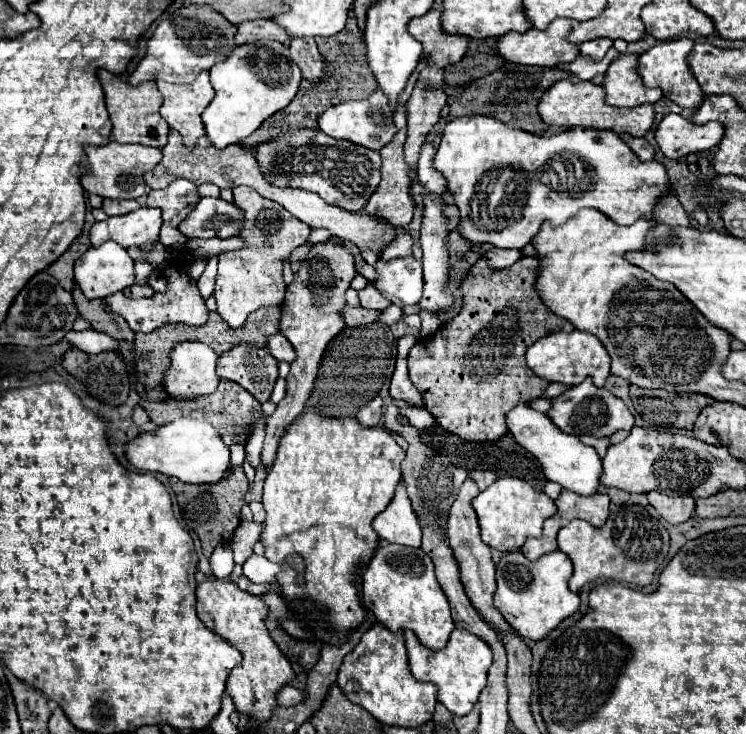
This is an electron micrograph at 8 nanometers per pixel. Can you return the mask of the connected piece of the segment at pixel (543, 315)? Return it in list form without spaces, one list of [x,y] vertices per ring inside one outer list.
[[[522,256],[516,264],[512,264],[510,268],[502,268],[502,270],[490,268],[488,260],[480,258],[470,268],[468,276],[464,278],[460,286],[462,290],[460,314],[452,322],[438,328],[434,336],[422,338],[416,342],[416,346],[412,346],[408,354],[410,380],[422,394],[422,406],[436,418],[436,422],[444,430],[464,440],[470,440],[470,442],[494,442],[508,432],[506,414],[516,404],[520,402],[530,404],[532,400],[544,396],[550,382],[538,378],[528,368],[524,352],[532,342],[548,336],[550,332],[564,330],[568,320],[550,312],[550,308],[542,302],[538,288],[536,288],[538,268],[540,268],[540,260],[532,256],[530,258]]]

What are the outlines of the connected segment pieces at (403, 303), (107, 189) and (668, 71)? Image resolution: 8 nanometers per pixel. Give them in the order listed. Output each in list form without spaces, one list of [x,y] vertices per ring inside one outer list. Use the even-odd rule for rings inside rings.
[[[396,258],[388,264],[380,262],[374,266],[378,270],[378,278],[374,280],[376,288],[384,298],[392,304],[406,308],[416,306],[422,298],[422,266],[416,258]]]
[[[108,142],[104,146],[84,146],[84,152],[88,156],[86,172],[82,174],[82,188],[86,192],[98,194],[102,198],[138,198],[146,192],[146,184],[142,180],[142,174],[152,170],[160,158],[162,150],[154,146],[140,146],[140,144],[118,144]]]
[[[690,38],[664,40],[664,42],[658,42],[654,48],[650,48],[648,52],[640,54],[640,60],[638,60],[638,72],[644,84],[650,88],[652,86],[662,88],[664,96],[682,108],[698,108],[704,102],[704,92],[700,90],[700,84],[696,82],[694,74],[690,72],[690,66],[686,60],[692,48],[694,48],[694,40]]]

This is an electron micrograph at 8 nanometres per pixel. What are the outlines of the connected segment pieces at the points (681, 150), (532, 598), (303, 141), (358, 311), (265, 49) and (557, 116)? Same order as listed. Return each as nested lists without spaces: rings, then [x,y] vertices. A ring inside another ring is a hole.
[[[666,114],[656,128],[656,142],[664,156],[682,158],[690,152],[706,152],[720,144],[724,126],[720,122],[696,124],[680,114]]]
[[[560,550],[544,554],[540,560],[530,562],[522,552],[508,552],[496,564],[496,594],[494,606],[506,618],[506,622],[524,640],[542,640],[554,628],[558,628],[568,616],[578,612],[580,598],[568,590],[568,580],[572,576],[572,562]]]
[[[288,130],[286,134],[280,134],[280,138],[272,138],[272,142],[262,142],[254,152],[264,178],[274,186],[292,186],[316,192],[328,204],[350,212],[360,212],[380,184],[382,160],[376,150],[336,140],[322,134],[322,130]]]
[[[346,306],[344,308],[344,322],[346,326],[366,326],[366,324],[374,324],[378,322],[378,316],[380,312],[378,310],[368,310],[368,308],[352,308],[352,306]]]
[[[260,40],[254,44],[236,46],[222,62],[216,62],[216,66],[210,68],[209,74],[212,88],[216,90],[216,96],[204,110],[202,122],[206,128],[206,136],[210,138],[210,142],[216,148],[226,148],[230,144],[238,144],[240,140],[250,136],[268,116],[286,108],[292,102],[292,98],[296,96],[300,80],[302,80],[302,72],[296,66],[296,62],[292,62],[288,46],[282,42],[276,42],[276,40]]]
[[[572,78],[560,80],[554,86],[550,86],[540,104],[538,104],[538,112],[542,116],[542,120],[550,126],[568,126],[568,128],[596,128],[596,130],[612,130],[616,134],[628,132],[632,136],[644,136],[654,122],[654,106],[652,104],[640,104],[636,108],[614,108],[608,106],[604,100],[604,88],[598,84],[592,84],[590,80],[584,82],[576,82]]]

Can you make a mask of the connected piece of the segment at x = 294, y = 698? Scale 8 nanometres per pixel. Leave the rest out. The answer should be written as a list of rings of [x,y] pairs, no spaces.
[[[284,686],[278,692],[278,696],[276,696],[276,704],[278,706],[294,706],[298,702],[302,702],[302,692],[296,690],[296,688],[292,688],[292,686]]]

